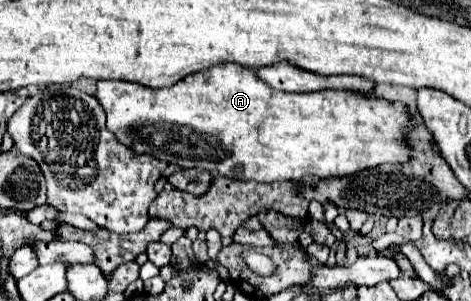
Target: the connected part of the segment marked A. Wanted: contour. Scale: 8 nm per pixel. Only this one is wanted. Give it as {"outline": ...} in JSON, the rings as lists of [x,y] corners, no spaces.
{"outline":[[[237,64],[207,68],[205,72],[187,76],[181,84],[159,90],[123,80],[101,80],[95,88],[95,98],[107,114],[105,126],[121,144],[137,154],[151,154],[157,160],[165,160],[167,164],[177,164],[181,168],[199,168],[235,180],[272,183],[301,180],[309,174],[319,178],[343,176],[385,162],[409,160],[409,148],[405,144],[405,136],[401,134],[411,120],[407,106],[343,90],[287,94],[273,90],[269,84],[257,80],[251,68],[241,68]]]}

